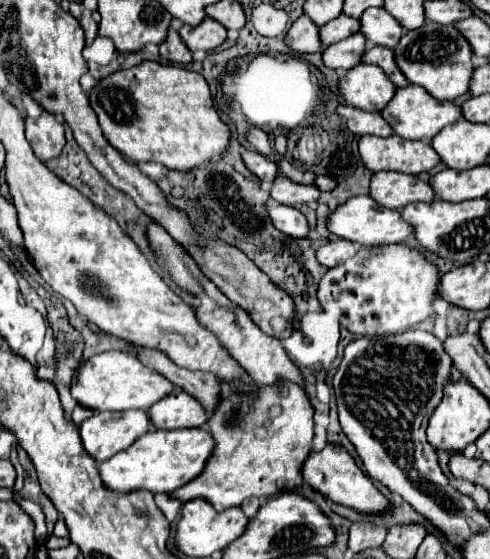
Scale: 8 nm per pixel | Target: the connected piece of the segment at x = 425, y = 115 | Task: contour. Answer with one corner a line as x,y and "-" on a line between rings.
408,85
408,87
398,89
394,99
386,105
386,109
382,109
382,115
390,123
390,127
394,129
396,135
400,135
404,139
424,141
424,143
430,143
442,127
462,119
462,111
458,105
454,105
452,101
450,103
434,101
434,97
430,97
430,93
426,93
426,89
420,89
420,85

